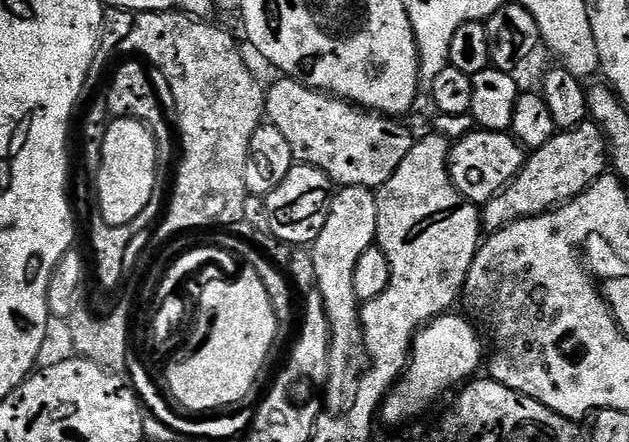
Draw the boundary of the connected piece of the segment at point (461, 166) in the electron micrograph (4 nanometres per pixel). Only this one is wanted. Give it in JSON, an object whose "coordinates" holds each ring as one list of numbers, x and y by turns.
{"coordinates":[[479,128,473,134,455,139,448,151,448,171,452,182,464,198,477,204,489,202,495,194,505,190,516,179,516,174,523,168,525,161,526,151,511,133,499,134]]}

